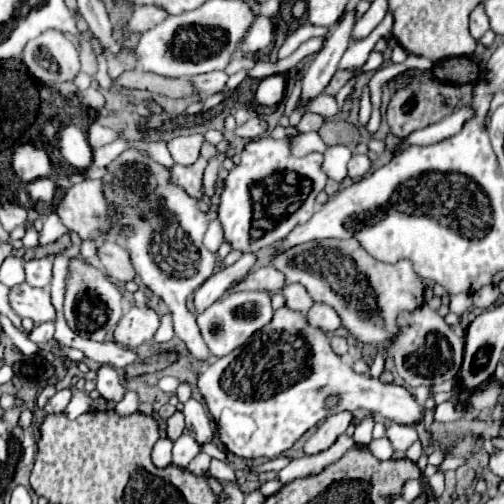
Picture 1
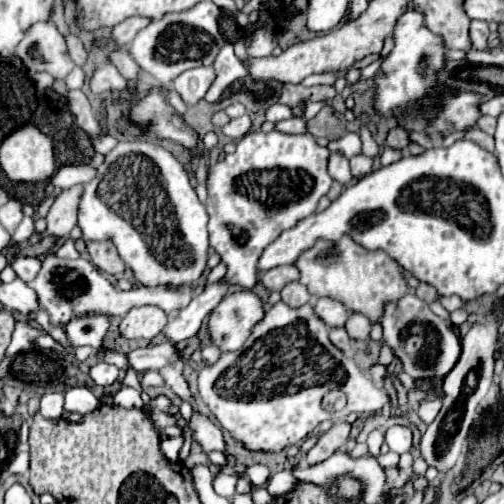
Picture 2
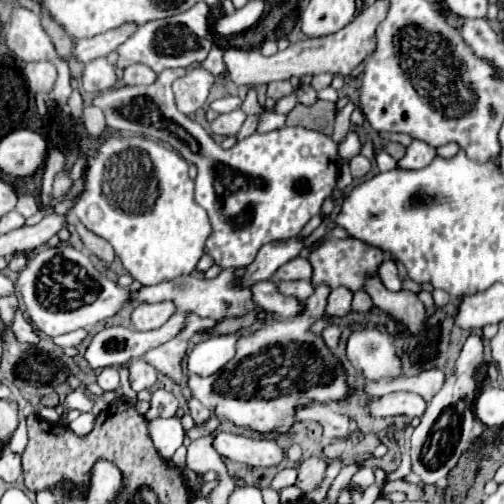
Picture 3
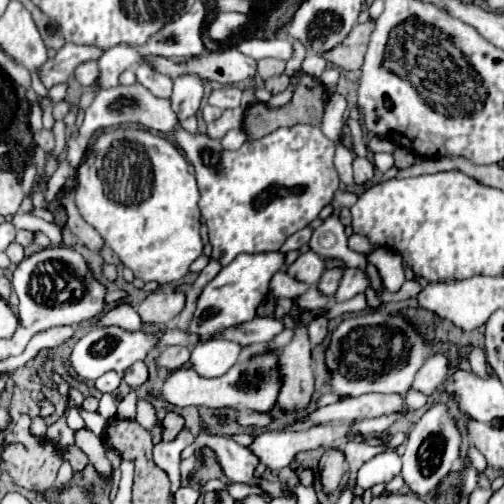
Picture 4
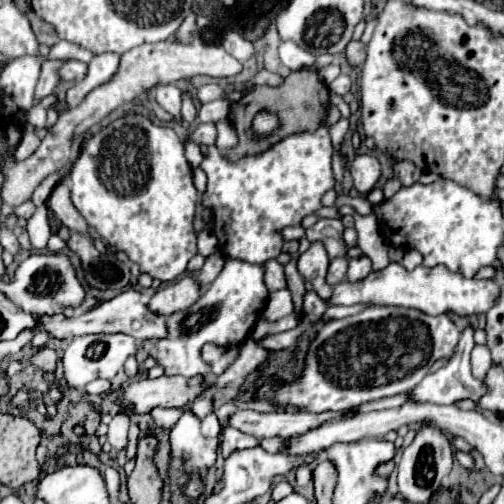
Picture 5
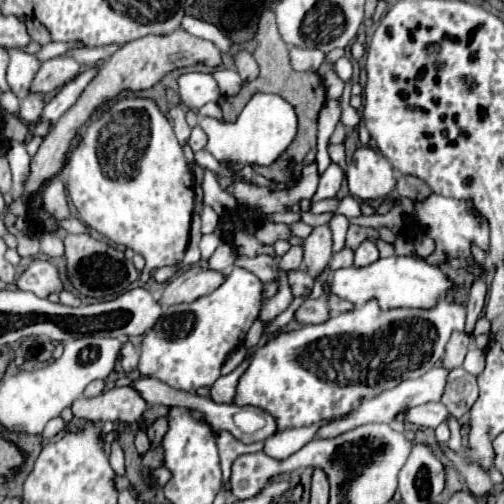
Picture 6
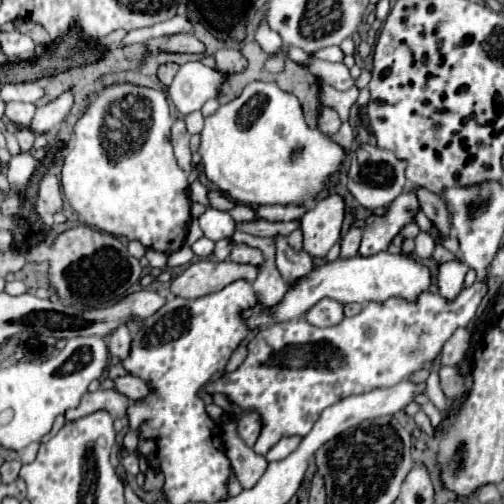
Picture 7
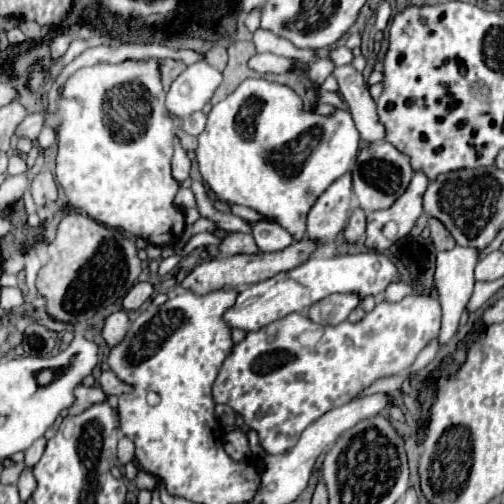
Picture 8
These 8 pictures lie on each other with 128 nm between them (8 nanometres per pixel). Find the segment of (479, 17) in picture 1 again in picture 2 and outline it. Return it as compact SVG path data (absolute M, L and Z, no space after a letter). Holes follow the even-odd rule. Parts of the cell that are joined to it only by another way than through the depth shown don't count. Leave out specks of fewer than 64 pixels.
M472 20L472 26L470 26L470 42L472 42L472 48L474 50L488 50L488 36L490 36L490 30L488 30L488 22L484 20Z

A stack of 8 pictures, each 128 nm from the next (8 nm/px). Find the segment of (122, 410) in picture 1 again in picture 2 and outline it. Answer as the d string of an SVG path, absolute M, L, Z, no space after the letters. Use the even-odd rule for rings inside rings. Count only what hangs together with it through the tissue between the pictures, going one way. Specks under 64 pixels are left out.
M122 386L120 392L116 392L114 402L116 402L118 406L126 406L126 408L132 408L132 406L142 408L142 406L144 406L144 402L142 402L142 398L140 398L140 392L134 390L134 388L128 388L128 386Z

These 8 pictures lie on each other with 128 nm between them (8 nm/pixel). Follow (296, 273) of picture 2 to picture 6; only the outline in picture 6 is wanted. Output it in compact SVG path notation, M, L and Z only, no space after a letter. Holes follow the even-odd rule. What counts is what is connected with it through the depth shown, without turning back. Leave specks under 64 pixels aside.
M328 224L314 226L304 240L304 264L316 278L332 258L332 230ZM328 294L328 306L330 306L332 314L340 314L340 312L350 312L350 310L354 310L354 304L352 304L352 302L340 300L338 296L332 296L332 294Z

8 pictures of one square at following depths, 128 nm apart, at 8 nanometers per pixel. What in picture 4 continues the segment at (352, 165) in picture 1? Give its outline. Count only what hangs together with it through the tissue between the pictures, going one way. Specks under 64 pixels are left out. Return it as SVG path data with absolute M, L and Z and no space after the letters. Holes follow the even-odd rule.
M356 158L354 160L354 182L358 186L364 186L374 178L374 164L368 158Z

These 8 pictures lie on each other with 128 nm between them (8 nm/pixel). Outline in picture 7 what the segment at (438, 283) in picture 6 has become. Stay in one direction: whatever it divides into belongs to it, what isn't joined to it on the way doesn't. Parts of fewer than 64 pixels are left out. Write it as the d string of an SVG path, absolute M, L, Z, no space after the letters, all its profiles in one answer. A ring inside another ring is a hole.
M378 252L372 256L352 256L352 258L338 258L334 262L326 262L320 266L314 266L308 276L302 278L302 286L294 286L294 296L284 296L278 304L274 306L262 306L256 302L254 308L248 308L242 312L242 318L248 326L248 330L270 326L274 322L284 322L298 318L306 314L310 306L320 302L322 298L332 298L342 304L348 302L384 302L392 296L400 296L406 300L414 300L420 292L424 292L430 286L430 272L426 266L404 258L400 254L390 254L390 252Z

